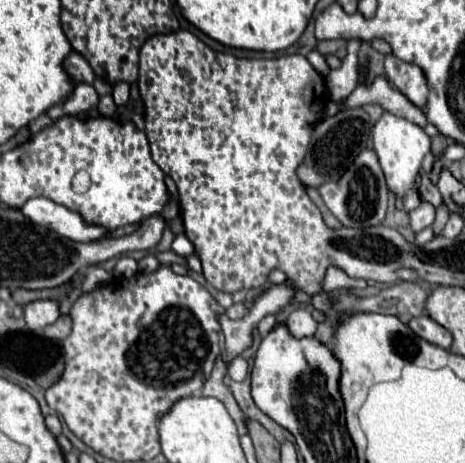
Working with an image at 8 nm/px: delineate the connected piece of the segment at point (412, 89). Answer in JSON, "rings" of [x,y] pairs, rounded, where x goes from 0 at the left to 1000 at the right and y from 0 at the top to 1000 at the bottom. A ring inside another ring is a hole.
{"rings":[[[832,117],[828,121],[828,160],[832,160],[837,177],[867,207],[880,212],[884,225],[892,225],[897,233],[914,229],[918,203],[923,203],[923,186],[918,186],[914,160],[905,156],[901,143],[875,138],[875,134],[849,125],[845,117]]]}

